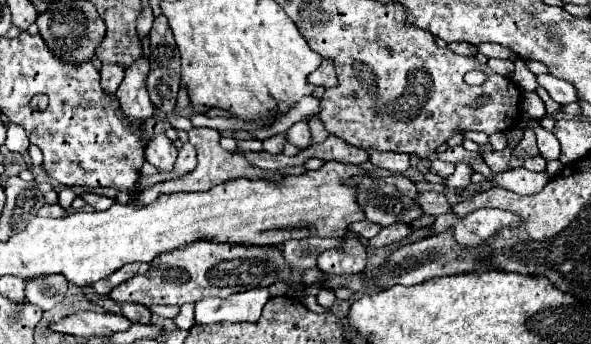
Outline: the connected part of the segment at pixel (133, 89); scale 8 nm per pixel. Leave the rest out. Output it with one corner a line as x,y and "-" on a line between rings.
146,58
138,60
126,70
126,76
116,92
116,98
120,102
120,110
130,120
130,124
142,124
146,118
152,116
154,106
148,98
144,80
150,72
150,64

